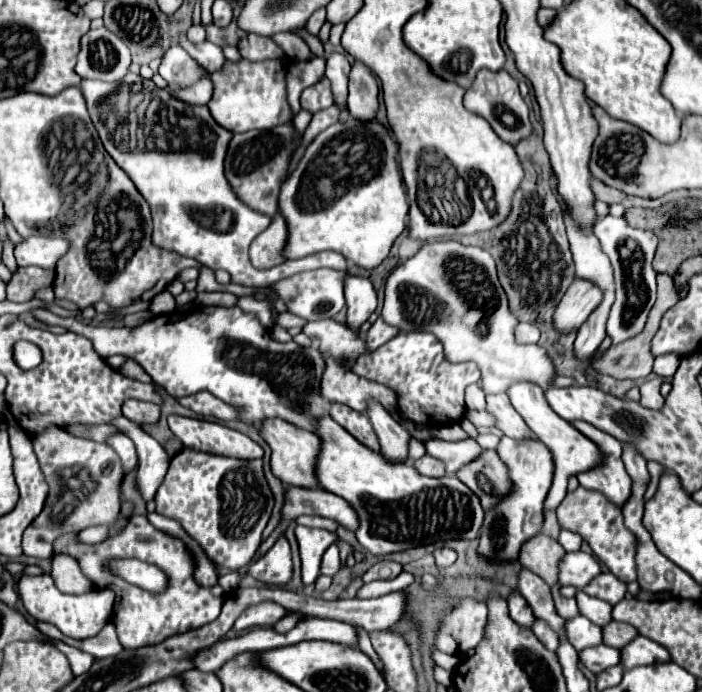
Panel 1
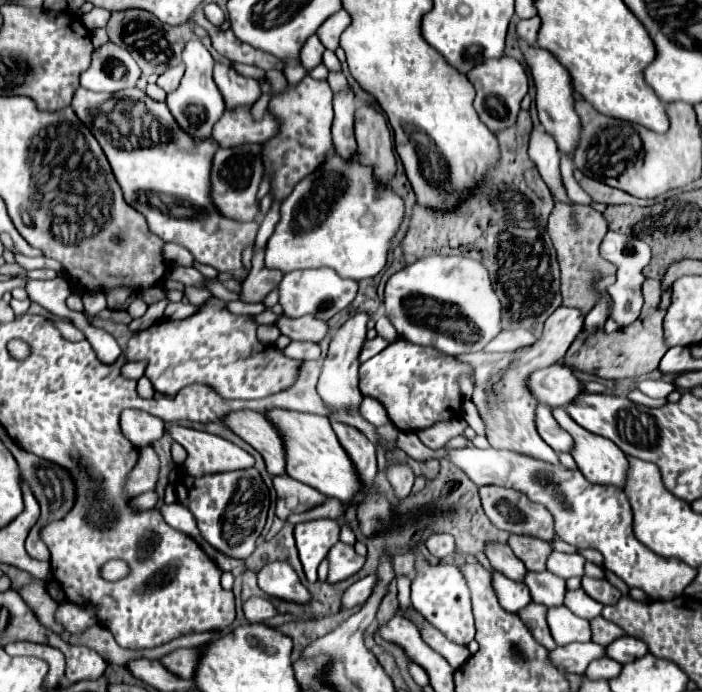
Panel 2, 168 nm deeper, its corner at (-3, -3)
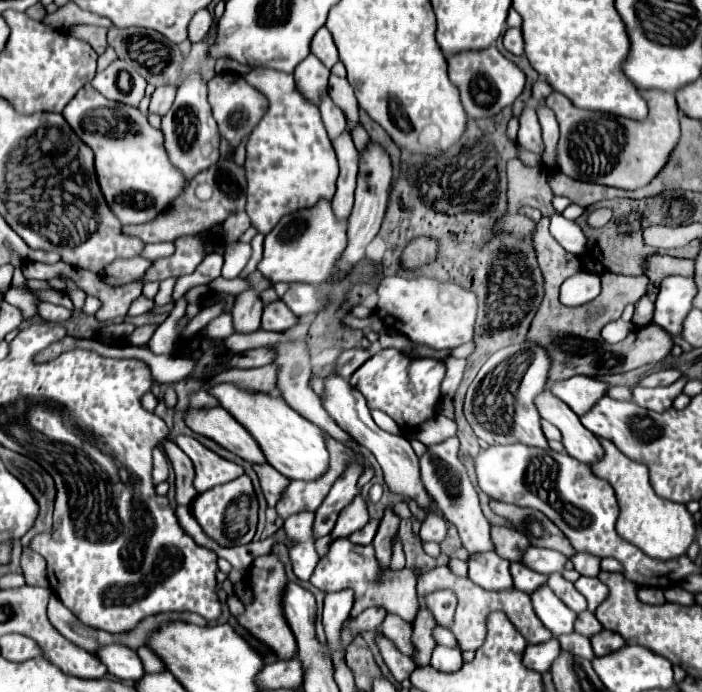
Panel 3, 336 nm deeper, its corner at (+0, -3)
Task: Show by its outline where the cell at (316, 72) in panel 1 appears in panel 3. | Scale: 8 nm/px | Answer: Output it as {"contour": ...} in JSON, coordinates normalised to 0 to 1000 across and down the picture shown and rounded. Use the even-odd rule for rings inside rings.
{"contour":[[[362,98],[345,107],[345,113],[385,145],[382,162],[353,199],[348,237],[353,260],[350,309],[370,338],[382,338],[402,312],[450,298],[459,286],[476,286],[481,234],[459,179],[456,159],[425,139],[416,107],[385,98]]]}

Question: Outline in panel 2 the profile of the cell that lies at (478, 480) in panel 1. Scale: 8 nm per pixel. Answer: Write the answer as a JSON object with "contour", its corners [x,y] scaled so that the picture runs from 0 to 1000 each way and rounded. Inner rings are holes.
{"contour":[[[685,702],[682,717],[688,725],[691,743],[711,766],[722,766],[728,772],[748,772],[748,775],[759,775],[759,777],[774,777],[779,783],[785,783],[791,777],[785,740],[776,731],[756,725],[748,714],[728,708],[728,705],[717,705],[717,702]]]}

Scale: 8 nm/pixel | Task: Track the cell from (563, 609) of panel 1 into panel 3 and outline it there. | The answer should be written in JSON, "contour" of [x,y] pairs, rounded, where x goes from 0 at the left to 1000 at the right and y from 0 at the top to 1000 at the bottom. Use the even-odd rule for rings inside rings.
{"contour":[[[726,812],[726,829],[732,835],[732,850],[738,850],[738,853],[744,853],[749,858],[758,858],[781,835],[775,829],[766,829],[766,827],[744,818],[741,812]]]}

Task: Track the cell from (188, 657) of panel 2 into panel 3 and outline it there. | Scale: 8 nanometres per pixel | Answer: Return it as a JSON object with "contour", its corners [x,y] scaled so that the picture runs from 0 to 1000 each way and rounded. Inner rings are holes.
{"contour":[[[208,934],[197,936],[194,942],[197,942],[197,948],[199,948],[199,954],[202,954],[202,962],[205,962],[208,971],[231,971],[231,968],[236,968],[234,960],[231,960],[231,954],[228,954],[217,939],[211,939]]]}

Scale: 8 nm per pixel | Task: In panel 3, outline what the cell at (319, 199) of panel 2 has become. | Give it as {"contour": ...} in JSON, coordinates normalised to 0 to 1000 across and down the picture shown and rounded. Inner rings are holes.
{"contour":[[[459,289],[447,301],[425,303],[405,312],[399,324],[376,344],[376,373],[368,382],[368,393],[385,408],[439,408],[459,410],[473,393],[481,370],[493,358],[493,318],[481,321],[476,315],[470,292]]]}

